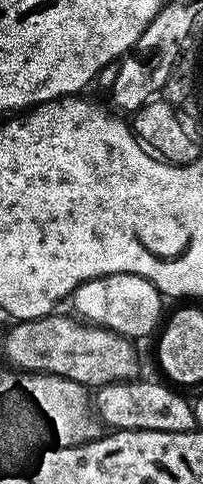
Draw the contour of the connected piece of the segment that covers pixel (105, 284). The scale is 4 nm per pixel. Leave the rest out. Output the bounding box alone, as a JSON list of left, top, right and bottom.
[68,273,164,341]

